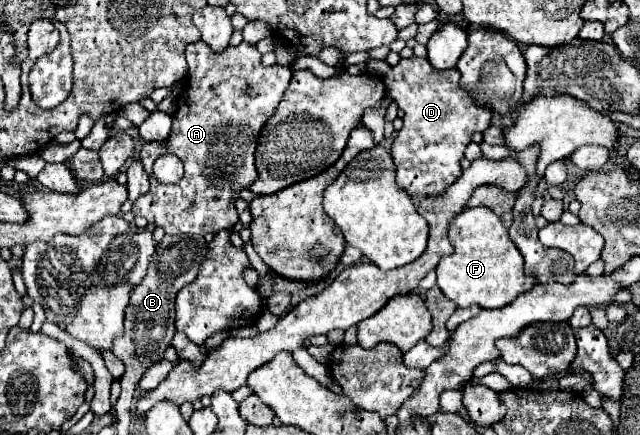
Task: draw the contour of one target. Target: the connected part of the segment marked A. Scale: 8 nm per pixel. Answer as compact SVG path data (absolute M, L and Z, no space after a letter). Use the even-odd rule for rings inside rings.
M194 42L186 46L186 60L188 60L188 82L182 102L178 102L178 110L172 116L172 134L164 142L146 142L140 150L140 162L150 176L150 192L140 196L134 202L132 212L136 216L144 216L148 222L162 226L166 234L216 234L220 230L232 230L238 222L238 214L234 202L238 200L238 192L248 188L256 180L256 166L254 166L254 150L256 150L256 136L260 128L266 124L268 116L276 110L280 102L292 70L288 66L262 66L260 52L256 46L248 42L240 42L238 46L228 46L222 54L212 52L204 42ZM162 154L174 154L184 162L184 178L178 184L160 184L152 174L152 164Z

